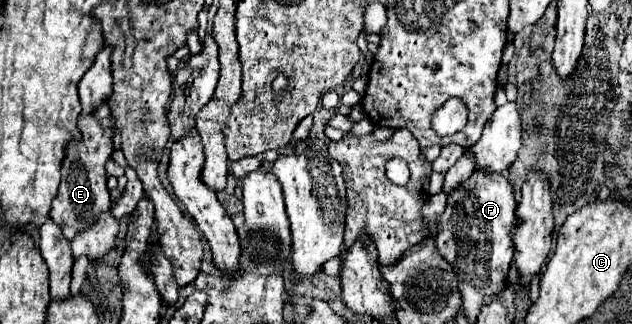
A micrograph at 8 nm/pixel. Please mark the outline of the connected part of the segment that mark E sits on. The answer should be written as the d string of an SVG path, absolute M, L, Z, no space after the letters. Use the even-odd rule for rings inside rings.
M95 113L89 115L79 115L77 127L81 131L79 141L71 141L65 147L65 159L61 163L61 183L59 183L59 193L53 199L51 207L51 217L57 225L63 227L65 237L71 241L81 229L89 227L95 219L97 213L105 211L111 207L111 197L107 189L107 173L105 173L105 163L113 153L113 139L111 139L111 127L103 129Z

